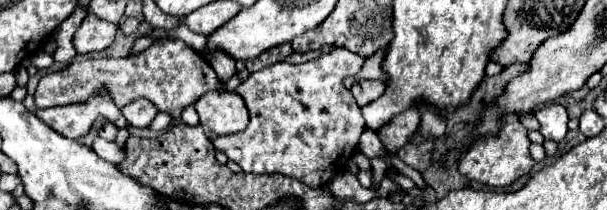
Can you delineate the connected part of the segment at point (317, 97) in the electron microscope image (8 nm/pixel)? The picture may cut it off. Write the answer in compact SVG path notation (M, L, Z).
M337 48L329 54L321 54L315 60L303 64L277 62L259 72L253 72L245 82L239 84L237 92L249 106L249 126L243 132L229 136L215 136L213 146L223 152L229 160L237 162L245 172L251 174L283 174L293 176L307 184L309 188L325 186L337 172L345 170L347 162L353 158L357 150L357 142L361 132L365 130L365 120L361 116L361 108L353 100L353 94L343 86L343 78L355 76L365 58L349 52L347 48Z

